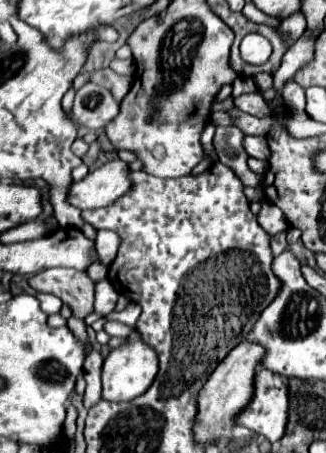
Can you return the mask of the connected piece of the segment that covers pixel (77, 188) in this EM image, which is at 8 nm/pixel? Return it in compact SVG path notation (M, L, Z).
M121 159L109 161L103 167L89 173L85 179L73 183L67 193L69 205L77 209L97 209L111 205L117 197L131 187L127 177L127 163Z

